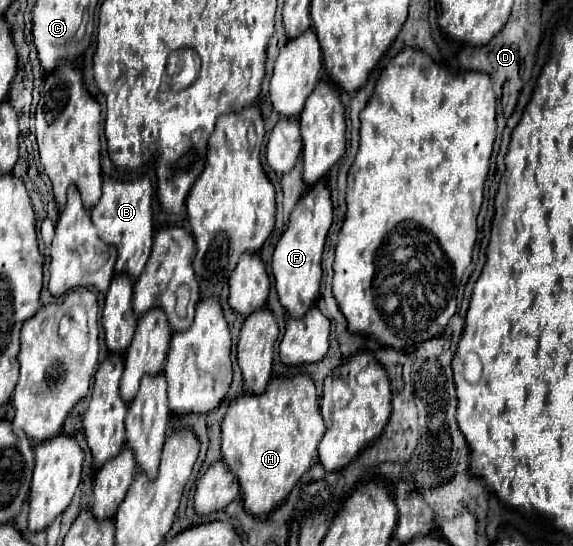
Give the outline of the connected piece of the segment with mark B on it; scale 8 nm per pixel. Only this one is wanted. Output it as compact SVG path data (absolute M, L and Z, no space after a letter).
M146 175L132 181L116 181L112 177L104 177L102 181L102 199L90 211L92 223L98 229L98 235L104 243L114 245L118 251L116 257L116 273L128 275L132 281L138 281L138 273L142 273L150 251L152 251L152 185Z

